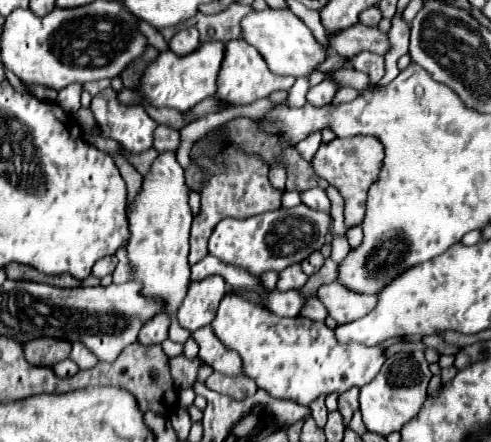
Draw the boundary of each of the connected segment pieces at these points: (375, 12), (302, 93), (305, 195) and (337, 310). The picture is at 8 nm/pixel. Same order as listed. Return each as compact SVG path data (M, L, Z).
M377 6L367 8L367 10L361 14L361 22L367 24L367 26L377 26L381 18L383 18L383 16L381 16L381 10L379 10Z
M298 77L292 88L288 91L288 97L282 104L297 108L303 106L307 102L306 95L308 90L308 78Z
M313 188L313 190L301 192L301 202L303 202L305 206L309 206L309 208L329 212L329 198L327 198L325 190L321 190L321 188Z
M339 282L325 284L317 290L317 298L325 304L331 318L335 318L339 324L353 322L357 318L363 318L375 308L377 298L371 294L357 294Z

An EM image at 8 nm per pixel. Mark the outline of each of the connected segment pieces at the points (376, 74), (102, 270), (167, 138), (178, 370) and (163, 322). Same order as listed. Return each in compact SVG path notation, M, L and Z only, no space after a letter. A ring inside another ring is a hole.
M361 52L357 56L353 56L351 60L351 66L359 72L365 72L369 78L371 78L371 84L379 82L385 74L385 64L383 64L383 56L379 54L373 54L373 52Z
M115 256L101 258L101 260L93 266L93 276L103 278L103 276L107 276L107 274L113 274L113 272L115 272L115 266L117 266L117 258L115 258Z
M159 126L155 130L155 142L153 148L157 152L165 152L165 150L177 150L179 146L179 132L169 128L169 126Z
M175 356L175 358L169 360L171 376L173 376L173 380L175 380L175 384L177 384L179 390L185 390L185 388L189 388L195 382L199 366L201 366L199 358L189 360L185 356Z
M157 314L155 318L151 318L139 332L139 342L143 346L153 346L153 344L161 344L163 340L167 340L167 332L169 332L169 324L171 318L169 314Z

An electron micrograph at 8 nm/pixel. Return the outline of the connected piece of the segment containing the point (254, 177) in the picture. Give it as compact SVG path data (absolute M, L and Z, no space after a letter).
M201 138L195 142L193 152L191 152L191 156L203 154L203 158L195 158L195 160L211 178L209 178L209 184L201 190L201 214L193 220L193 226L191 226L189 264L197 264L209 254L207 240L211 232L215 230L217 222L221 222L221 218L245 220L245 218L251 218L251 216L257 216L269 210L277 210L281 208L281 194L283 194L269 184L269 178L267 178L269 166L261 162L257 156L251 158L249 154L243 154L237 148L227 148L225 154L221 156L209 156L205 148L207 148L207 142L205 138Z

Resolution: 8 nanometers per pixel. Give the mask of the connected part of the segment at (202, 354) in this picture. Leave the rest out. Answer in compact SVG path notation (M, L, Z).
M205 326L197 332L193 332L193 340L199 344L199 358L211 366L217 372L223 372L227 376L241 374L241 358L237 358L235 352L227 350L223 344L217 342L217 338L211 332L211 326Z

